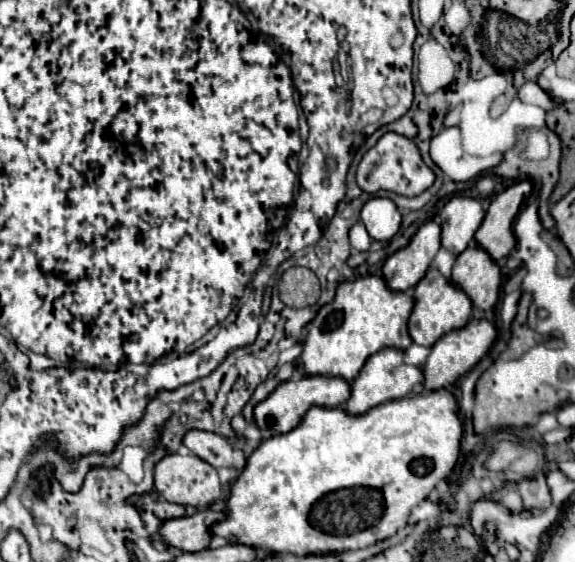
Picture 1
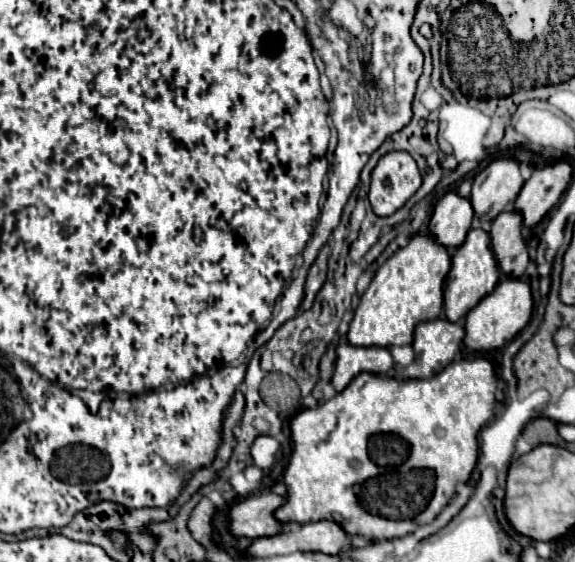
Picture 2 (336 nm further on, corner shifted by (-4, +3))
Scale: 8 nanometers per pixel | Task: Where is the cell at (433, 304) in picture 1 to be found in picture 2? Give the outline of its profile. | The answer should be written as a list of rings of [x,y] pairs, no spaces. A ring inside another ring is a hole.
[[[471,229],[465,243],[453,253],[453,267],[445,279],[445,315],[449,321],[465,317],[485,295],[489,295],[499,281],[499,267],[491,251],[491,237],[483,229]]]

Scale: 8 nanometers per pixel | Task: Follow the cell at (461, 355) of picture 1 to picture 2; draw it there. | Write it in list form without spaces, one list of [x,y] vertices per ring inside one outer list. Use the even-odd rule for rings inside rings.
[[[505,277],[497,283],[497,287],[491,291],[491,295],[483,297],[477,307],[469,311],[465,317],[465,345],[475,351],[489,351],[503,347],[507,341],[511,341],[527,323],[533,313],[533,295],[527,281]]]

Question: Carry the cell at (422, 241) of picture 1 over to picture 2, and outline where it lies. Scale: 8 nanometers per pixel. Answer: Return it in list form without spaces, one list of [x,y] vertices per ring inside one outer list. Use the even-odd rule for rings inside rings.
[[[451,191],[435,205],[435,211],[429,221],[429,231],[441,245],[455,249],[467,237],[473,219],[475,211],[471,207],[469,197],[461,197],[457,195],[457,191]]]

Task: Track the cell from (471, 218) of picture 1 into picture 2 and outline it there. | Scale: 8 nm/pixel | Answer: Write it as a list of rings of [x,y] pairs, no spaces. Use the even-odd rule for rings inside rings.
[[[511,157],[491,161],[473,181],[471,203],[475,215],[495,219],[499,213],[511,207],[511,201],[517,199],[521,187],[523,177],[519,171],[519,161]]]

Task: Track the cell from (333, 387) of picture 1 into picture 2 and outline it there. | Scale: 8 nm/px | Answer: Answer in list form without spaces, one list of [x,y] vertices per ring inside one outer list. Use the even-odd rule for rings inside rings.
[[[341,343],[337,347],[337,363],[333,375],[333,387],[343,391],[353,377],[363,371],[369,373],[389,373],[393,367],[393,357],[389,347],[353,347],[349,343]]]

